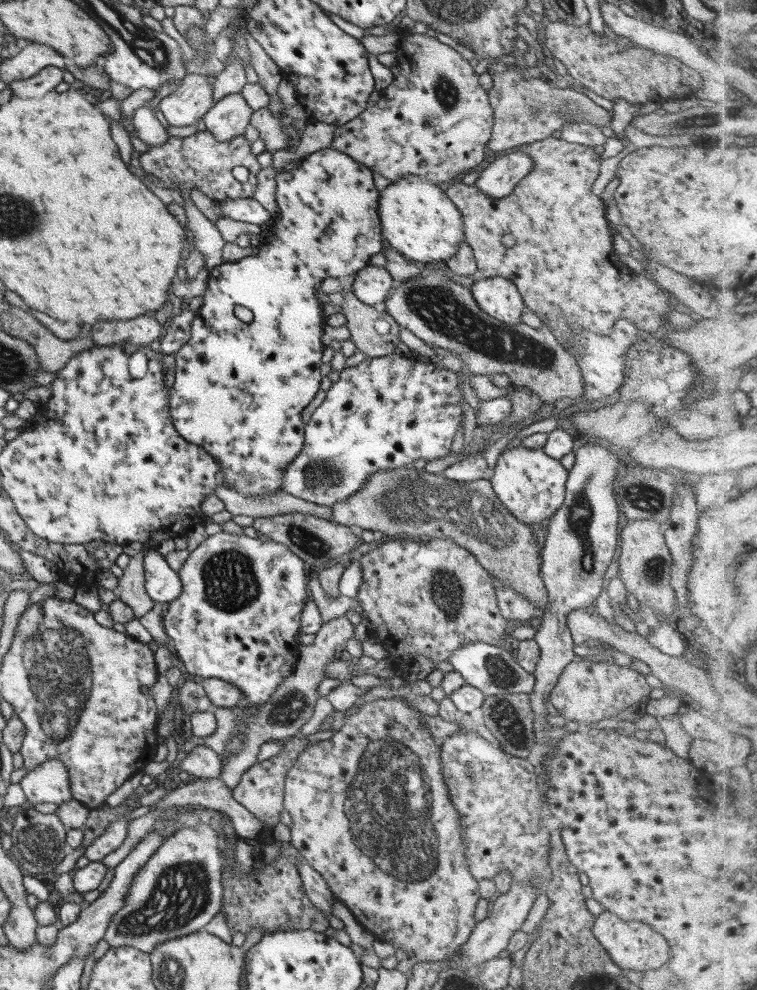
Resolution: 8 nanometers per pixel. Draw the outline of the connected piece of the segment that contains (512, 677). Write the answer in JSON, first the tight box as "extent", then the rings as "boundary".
{"extent":[447,642,533,697],"boundary":[[[468,642],[451,651],[447,662],[453,670],[459,673],[465,684],[479,690],[484,697],[497,694],[531,693],[533,691],[533,676],[515,662],[511,648],[495,647],[484,642]]]}

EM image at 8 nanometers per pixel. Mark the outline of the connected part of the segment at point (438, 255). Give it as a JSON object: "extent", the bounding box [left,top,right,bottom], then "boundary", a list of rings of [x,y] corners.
{"extent":[377,174,464,265],"boundary":[[[411,174],[379,192],[377,216],[385,243],[407,259],[423,265],[441,265],[441,261],[453,258],[464,240],[461,214],[444,194],[443,186],[431,185]]]}

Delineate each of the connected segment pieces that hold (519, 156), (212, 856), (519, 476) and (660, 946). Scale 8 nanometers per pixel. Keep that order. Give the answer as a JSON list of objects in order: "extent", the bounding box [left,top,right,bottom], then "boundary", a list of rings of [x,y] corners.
[{"extent":[473,151,534,198],"boundary":[[[521,151],[502,155],[488,164],[479,173],[473,186],[487,198],[504,198],[511,194],[515,185],[521,181],[533,167],[534,160]]]},{"extent":[102,824,222,955],"boundary":[[[206,824],[175,831],[132,876],[123,906],[109,919],[102,940],[113,948],[131,946],[149,955],[156,944],[200,931],[220,912],[222,861],[219,840]]]},{"extent":[488,445,568,525],"boundary":[[[522,445],[507,449],[499,454],[491,472],[488,481],[495,496],[519,522],[526,525],[538,525],[549,519],[564,501],[568,472],[542,449],[525,448]]]},{"extent":[592,911,669,971],"boundary":[[[603,911],[594,917],[592,934],[597,942],[605,949],[609,958],[624,971],[655,970],[667,962],[669,948],[667,941],[656,933],[649,925],[639,921],[624,921],[609,911]]]}]

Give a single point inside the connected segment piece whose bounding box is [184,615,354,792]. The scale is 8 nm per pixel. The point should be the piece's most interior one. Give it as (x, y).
(281, 716)

